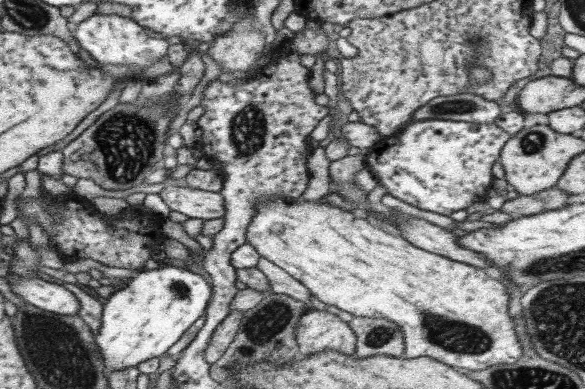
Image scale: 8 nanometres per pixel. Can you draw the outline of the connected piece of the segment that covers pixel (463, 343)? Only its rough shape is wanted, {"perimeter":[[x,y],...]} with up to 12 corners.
{"perimeter":[[321,200],[245,234],[323,303],[403,330],[403,358],[515,363],[510,293]]}

